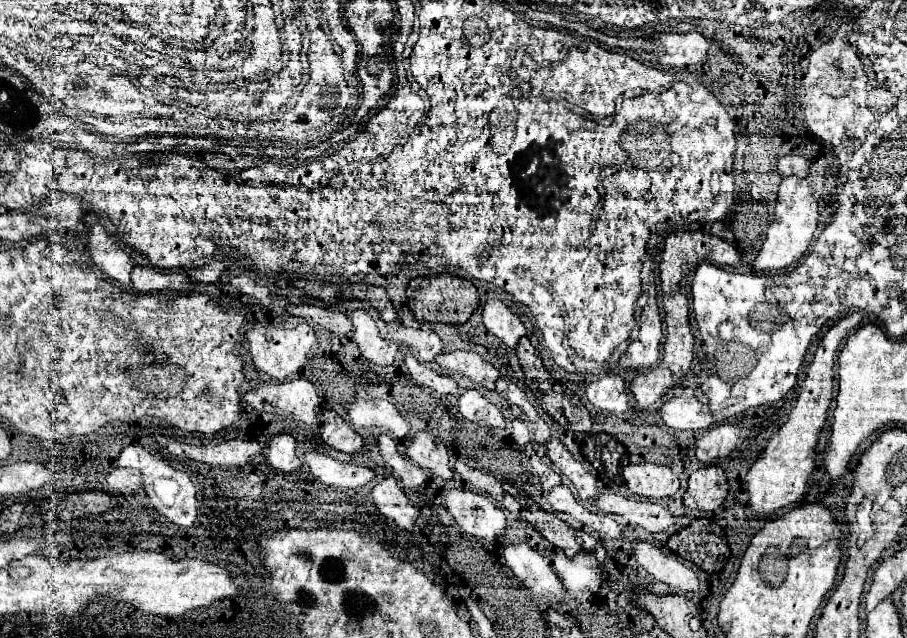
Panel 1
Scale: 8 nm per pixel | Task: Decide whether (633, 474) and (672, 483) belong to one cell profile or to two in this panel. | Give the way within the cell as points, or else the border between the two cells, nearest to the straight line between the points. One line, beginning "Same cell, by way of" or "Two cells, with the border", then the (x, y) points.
Same cell, by way of (652, 480)

